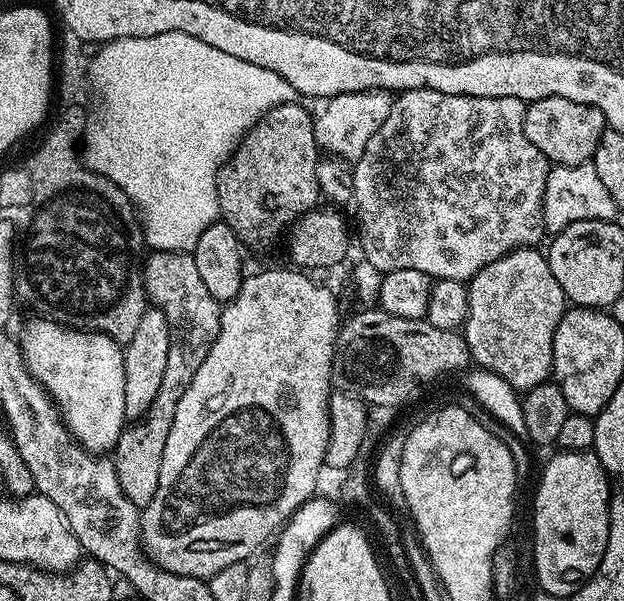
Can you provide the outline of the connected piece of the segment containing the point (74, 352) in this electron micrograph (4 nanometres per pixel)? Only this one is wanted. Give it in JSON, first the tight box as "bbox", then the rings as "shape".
{"bbox":[21,318,125,454],"shape":[[[31,318],[23,328],[21,347],[28,370],[55,401],[75,439],[89,452],[107,454],[123,433],[125,421],[124,345],[103,332],[69,328],[46,318]]]}

